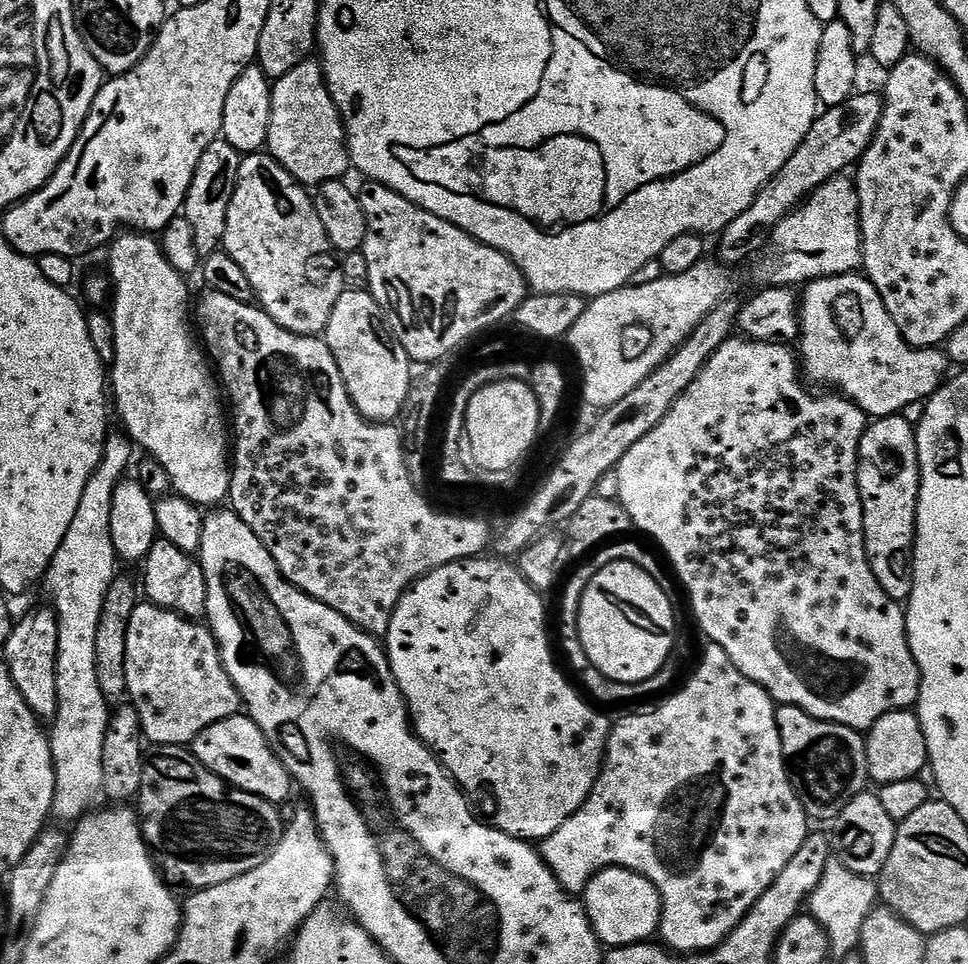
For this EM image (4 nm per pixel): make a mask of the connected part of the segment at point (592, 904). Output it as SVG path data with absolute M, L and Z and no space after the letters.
M635 867L606 868L587 881L588 898L586 897L586 906L605 945L643 944L651 941L655 937L652 935L660 928L660 919L664 916L664 900L660 897L660 888L650 877L643 876L640 872L643 871L637 870Z

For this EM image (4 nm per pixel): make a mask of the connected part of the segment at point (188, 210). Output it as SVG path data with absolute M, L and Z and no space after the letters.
M227 139L215 140L206 150L202 162L194 176L194 182L188 191L184 203L183 219L192 227L194 244L204 254L211 254L221 247L220 239L228 228L228 207L233 207L234 197L237 195L237 180L240 171L241 157L236 156L236 148L227 144Z

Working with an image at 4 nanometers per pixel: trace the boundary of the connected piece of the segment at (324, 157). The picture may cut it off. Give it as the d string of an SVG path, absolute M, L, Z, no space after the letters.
M316 58L302 61L289 73L279 77L272 94L272 137L268 140L269 146L267 145L273 153L280 154L284 144L293 144L306 159L312 160L314 167L320 168L320 180L324 182L343 178L354 164L350 151L350 132L349 129L344 129L340 108L331 91L333 89L326 69Z

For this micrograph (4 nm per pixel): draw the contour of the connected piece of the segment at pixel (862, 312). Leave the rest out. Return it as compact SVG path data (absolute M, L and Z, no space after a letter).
M856 272L844 276L823 276L802 292L802 316L804 312L804 340L812 355L812 368L820 380L833 384L849 400L856 401L865 412L876 418L894 416L905 411L909 400L924 400L940 391L945 383L944 367L949 357L939 347L917 348L908 343L902 324L892 317L884 296Z

